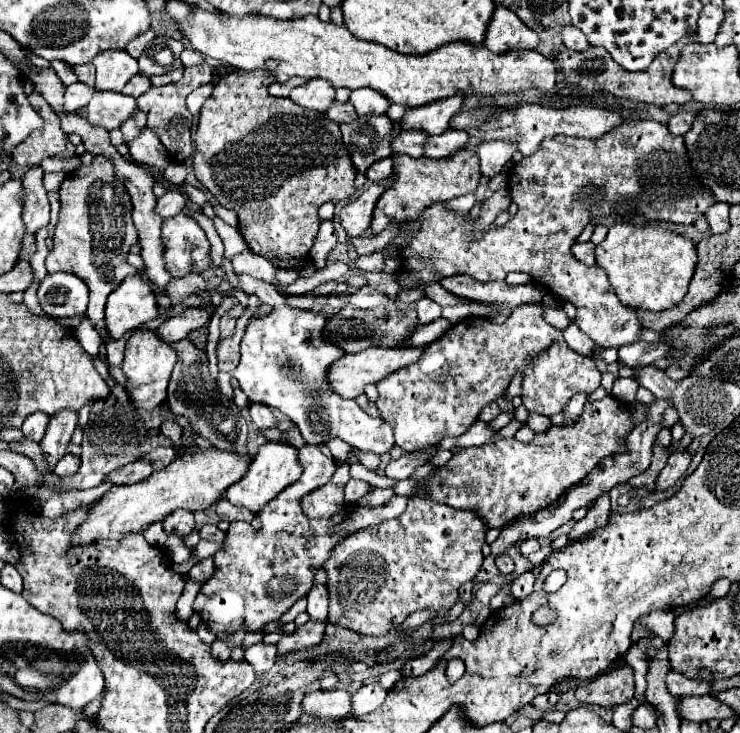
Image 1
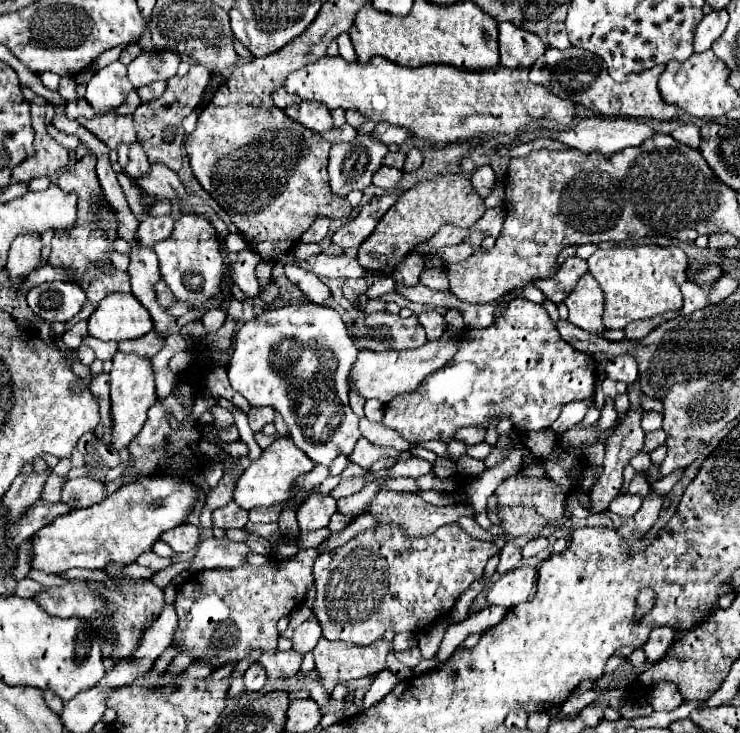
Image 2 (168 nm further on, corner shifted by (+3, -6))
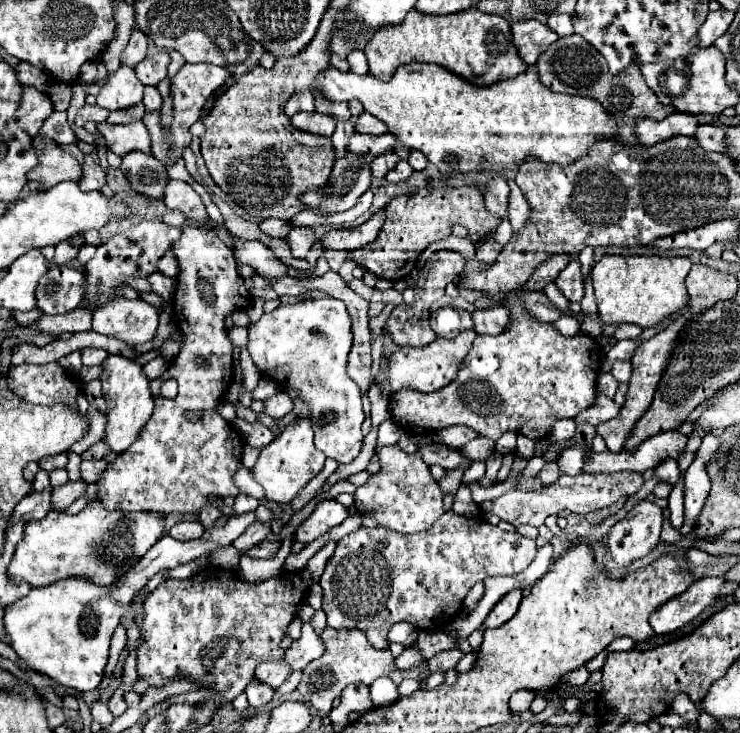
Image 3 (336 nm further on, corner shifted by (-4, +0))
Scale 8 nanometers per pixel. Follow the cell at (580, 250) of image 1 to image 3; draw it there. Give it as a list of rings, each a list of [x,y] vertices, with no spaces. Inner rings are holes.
[[[576,258],[570,260],[570,264],[558,274],[558,278],[556,278],[554,284],[566,296],[566,300],[580,302],[582,296],[584,296],[584,278],[582,278],[580,262]]]

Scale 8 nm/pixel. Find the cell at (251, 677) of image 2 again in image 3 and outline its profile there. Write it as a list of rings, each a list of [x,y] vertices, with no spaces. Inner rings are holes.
[[[254,678],[254,680],[250,680],[250,684],[246,686],[244,694],[248,696],[248,702],[250,702],[252,708],[262,708],[262,706],[266,706],[266,704],[272,700],[274,690],[272,690],[270,686],[266,686],[264,682],[260,682],[260,680]]]

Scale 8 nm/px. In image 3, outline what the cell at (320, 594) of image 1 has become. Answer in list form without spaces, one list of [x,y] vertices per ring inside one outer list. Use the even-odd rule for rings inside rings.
[[[304,622],[302,636],[286,650],[284,660],[290,662],[292,670],[302,670],[308,662],[320,658],[322,654],[324,654],[324,642],[320,634],[308,622]]]

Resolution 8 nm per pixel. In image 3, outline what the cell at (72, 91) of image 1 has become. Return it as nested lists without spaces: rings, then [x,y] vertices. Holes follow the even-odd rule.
[[[84,104],[80,110],[78,110],[78,114],[76,114],[76,124],[78,126],[84,126],[86,122],[102,122],[102,120],[106,120],[108,118],[108,112],[102,108],[102,106],[98,106],[98,104]]]

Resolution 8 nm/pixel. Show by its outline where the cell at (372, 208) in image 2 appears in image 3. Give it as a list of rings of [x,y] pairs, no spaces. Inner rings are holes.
[[[384,208],[378,210],[368,222],[356,226],[356,228],[340,228],[340,230],[330,230],[328,234],[322,236],[324,248],[334,248],[334,250],[356,250],[366,246],[368,242],[374,242],[378,236],[380,228],[384,224]]]

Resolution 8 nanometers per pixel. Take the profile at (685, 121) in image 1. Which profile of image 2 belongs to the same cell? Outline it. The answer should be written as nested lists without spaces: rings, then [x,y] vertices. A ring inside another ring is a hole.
[[[683,124],[681,128],[677,128],[675,132],[671,132],[671,136],[681,142],[687,144],[691,148],[699,148],[701,144],[701,134],[699,134],[699,126],[697,124]]]

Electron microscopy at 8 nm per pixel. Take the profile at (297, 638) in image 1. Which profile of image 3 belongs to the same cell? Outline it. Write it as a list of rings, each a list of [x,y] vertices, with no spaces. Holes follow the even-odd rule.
[[[276,660],[276,662],[262,662],[256,668],[254,678],[270,684],[274,690],[292,674],[292,668],[284,662],[284,660]]]

